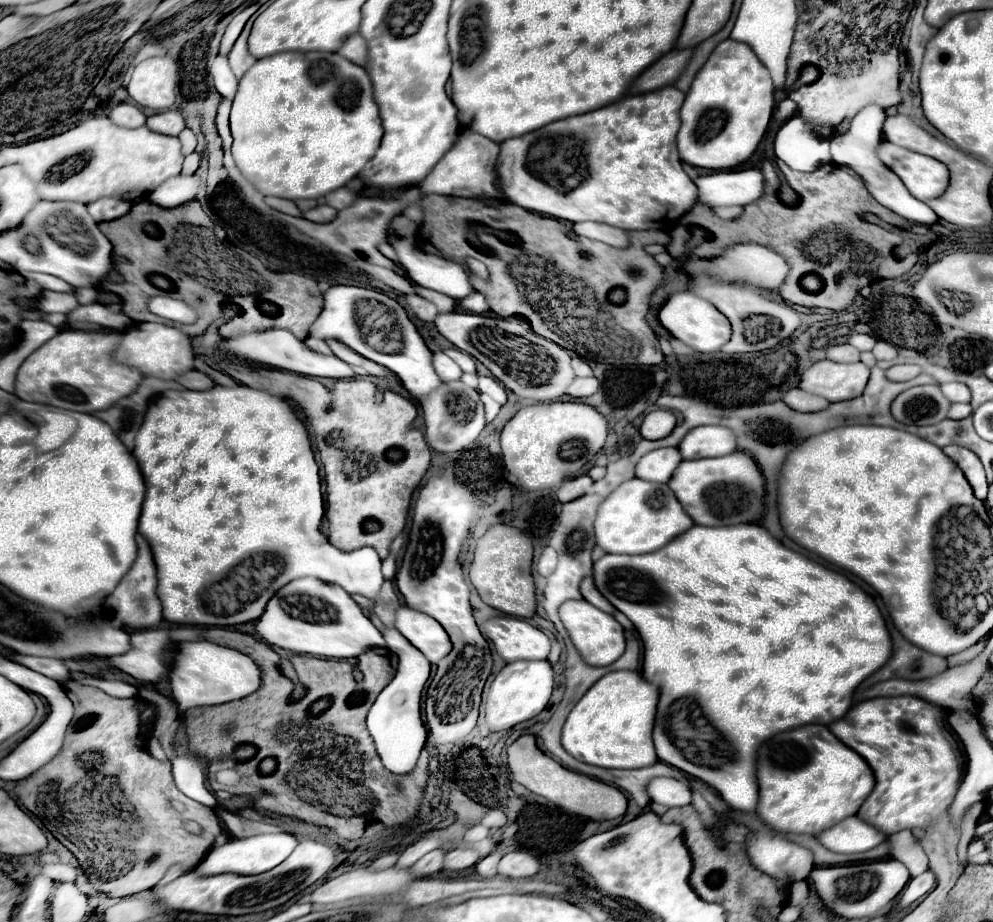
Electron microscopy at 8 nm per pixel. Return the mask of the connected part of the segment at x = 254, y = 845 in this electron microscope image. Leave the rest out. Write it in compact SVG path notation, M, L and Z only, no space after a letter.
M281 832L281 834L259 834L251 838L231 838L221 846L215 846L209 850L209 854L195 866L195 872L201 876L215 876L215 874L261 874L275 866L279 866L297 846L297 838L293 834Z

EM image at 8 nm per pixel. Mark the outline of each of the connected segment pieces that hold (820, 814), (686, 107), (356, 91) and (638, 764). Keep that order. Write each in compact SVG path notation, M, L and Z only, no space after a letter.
M807 724L795 730L779 732L771 740L759 746L757 750L757 782L759 782L759 804L757 816L779 832L795 832L795 834L819 834L825 828L841 822L857 814L863 800L869 796L875 784L875 776L865 760L841 740L837 740L827 726Z
M727 38L711 52L687 92L681 108L683 124L677 134L681 160L709 170L725 170L743 164L759 146L773 106L775 98L769 70L747 44Z
M281 52L257 60L241 78L231 108L231 134L237 168L263 196L321 198L353 180L373 158L381 142L381 118L361 66L329 52Z
M609 672L597 680L569 712L561 746L577 760L601 768L645 768L659 758L653 748L653 716L659 692L639 672Z

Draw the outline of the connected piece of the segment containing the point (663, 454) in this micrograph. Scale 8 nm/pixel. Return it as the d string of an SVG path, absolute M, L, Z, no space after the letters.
M661 448L645 454L637 466L635 476L649 482L667 482L675 468L681 462L681 454L677 448Z

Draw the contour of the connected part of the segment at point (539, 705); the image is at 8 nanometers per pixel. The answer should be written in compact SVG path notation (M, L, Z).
M547 660L543 662L511 662L493 680L487 696L485 720L489 730L509 730L519 722L535 718L549 702L553 692L553 668Z

